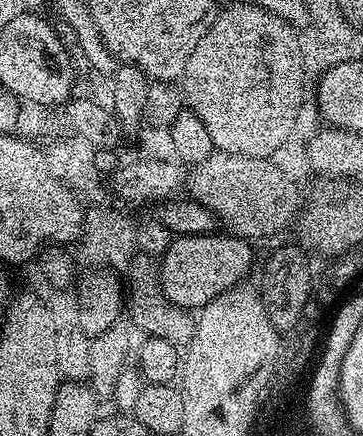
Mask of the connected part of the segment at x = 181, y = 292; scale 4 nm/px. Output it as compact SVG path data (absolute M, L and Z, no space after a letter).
M201 233L191 237L175 236L170 246L160 258L160 276L164 295L181 309L201 310L216 295L243 284L250 276L254 265L254 253L250 250L251 242L244 237L225 235L218 237Z

